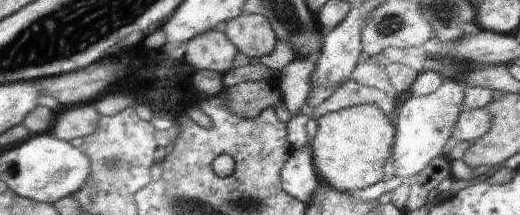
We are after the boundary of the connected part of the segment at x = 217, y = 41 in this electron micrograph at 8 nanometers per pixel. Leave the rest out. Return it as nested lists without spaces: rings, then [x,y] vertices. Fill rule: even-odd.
[[[221,28],[210,30],[187,42],[184,59],[197,70],[211,70],[223,76],[233,67],[235,46]]]

